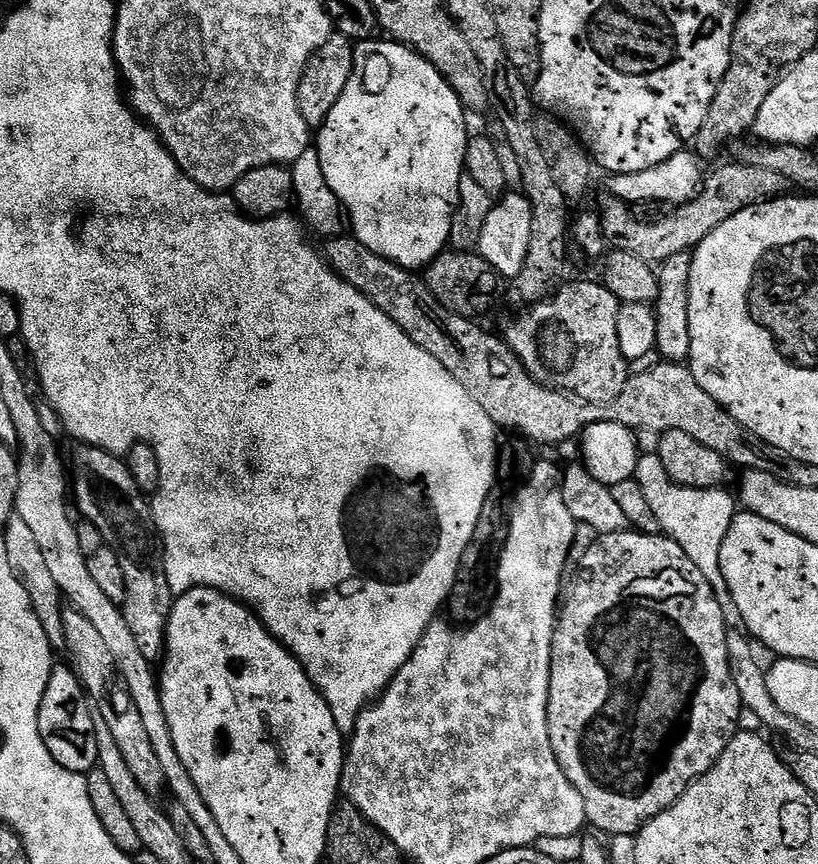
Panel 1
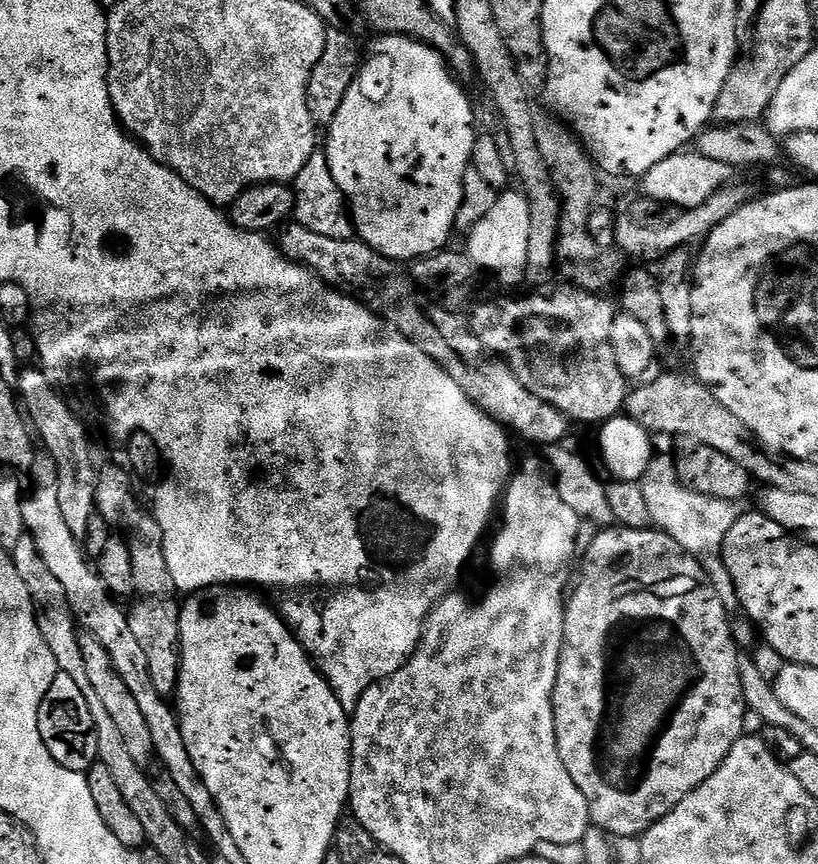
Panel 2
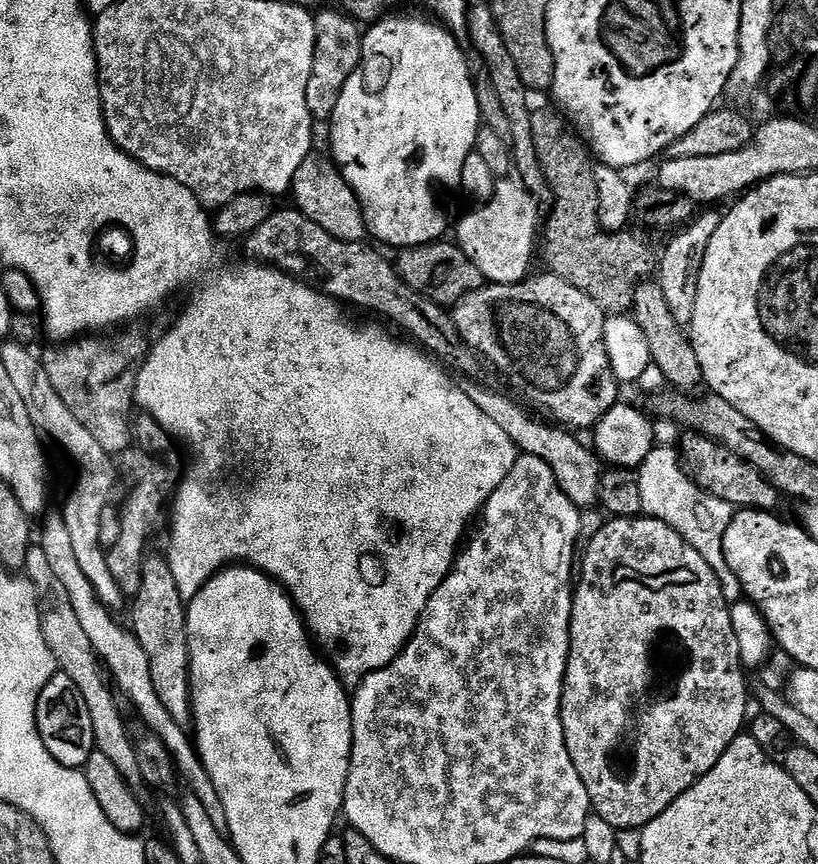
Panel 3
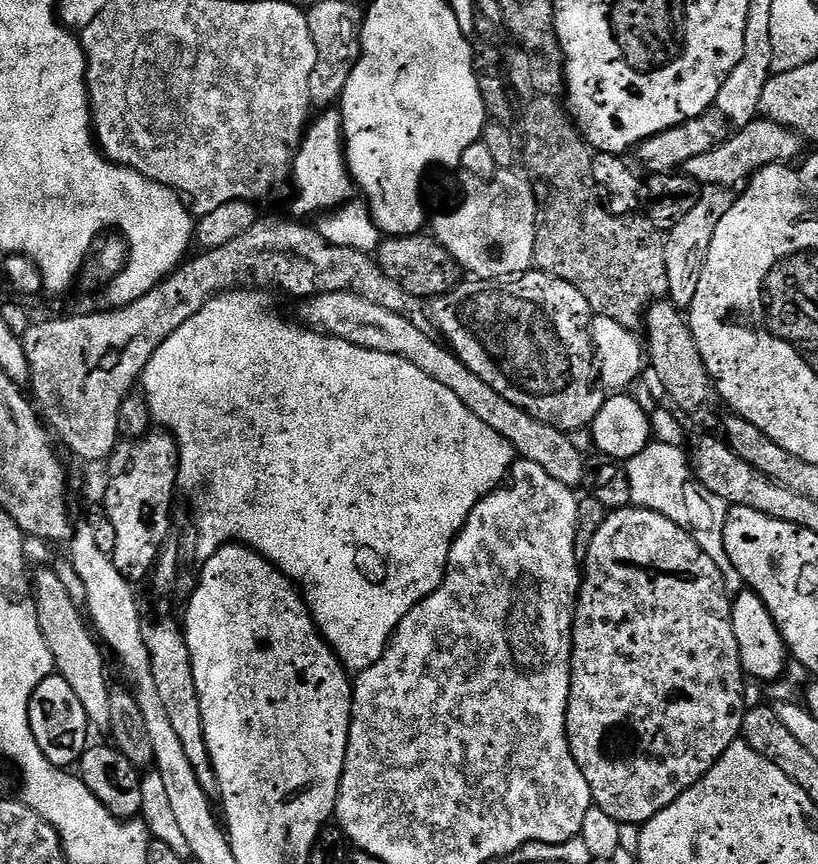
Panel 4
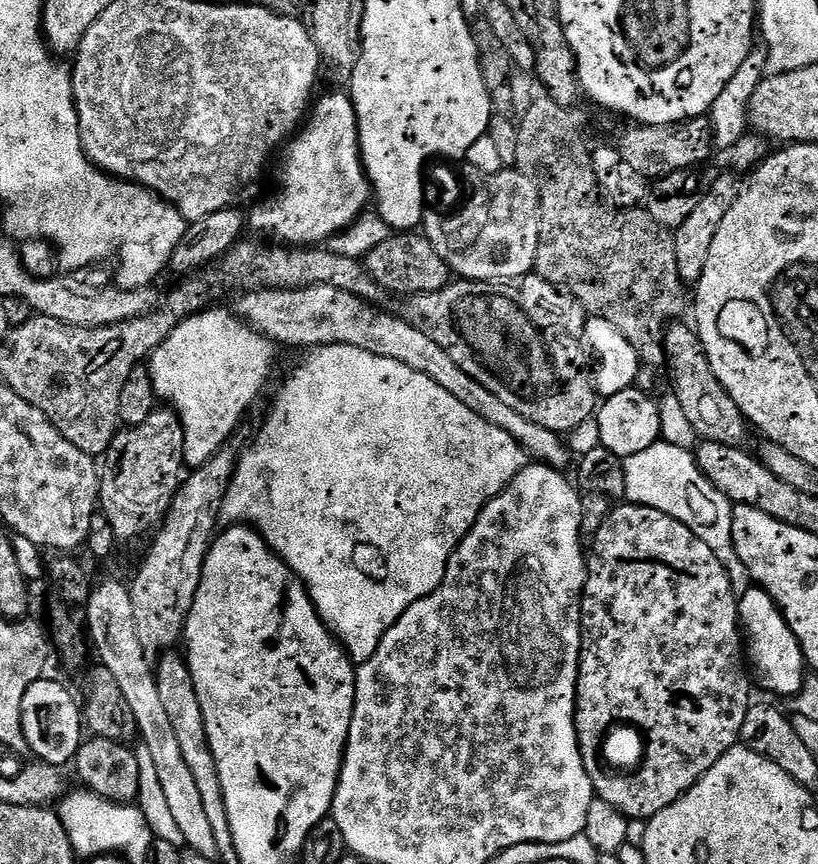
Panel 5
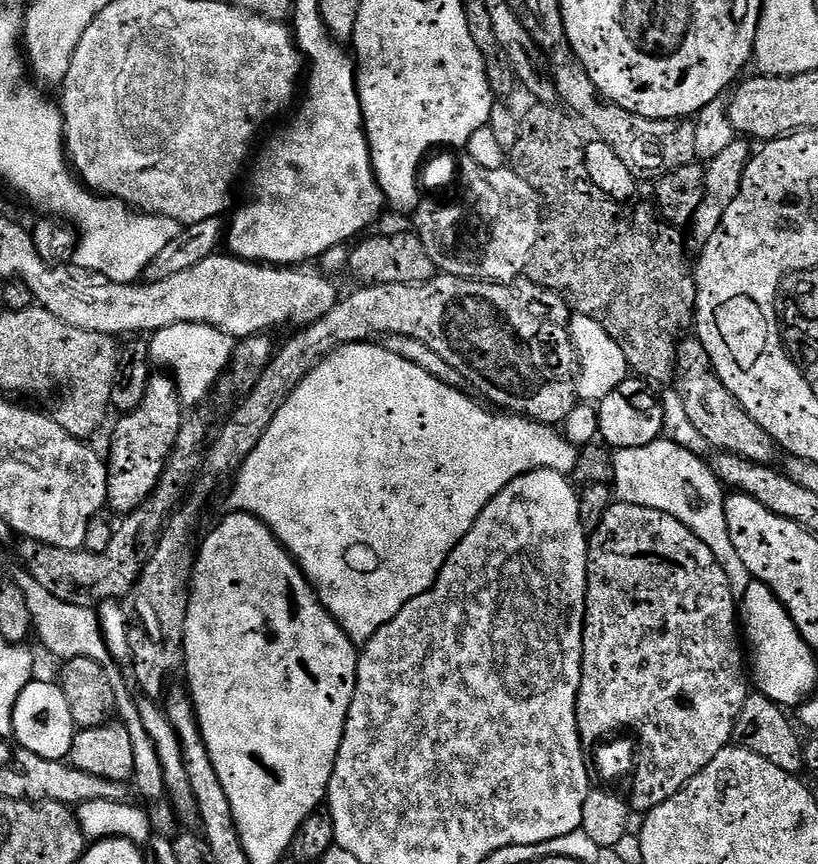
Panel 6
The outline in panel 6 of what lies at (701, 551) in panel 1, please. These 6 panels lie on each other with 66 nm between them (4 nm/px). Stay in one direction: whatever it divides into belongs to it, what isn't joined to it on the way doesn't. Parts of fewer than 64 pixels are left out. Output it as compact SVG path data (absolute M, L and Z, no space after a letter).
M661 438L646 446L619 449L614 455L614 476L614 496L617 501L646 506L650 510L662 510L678 518L678 522L685 524L694 535L702 538L702 542L706 542L706 546L710 546L714 558L722 570L726 570L726 578L730 578L732 593L737 598L744 597L746 586L750 586L753 578L742 558L738 558L734 542L730 542L724 509L725 489L701 457Z

